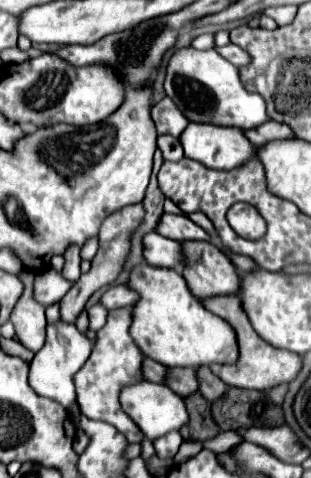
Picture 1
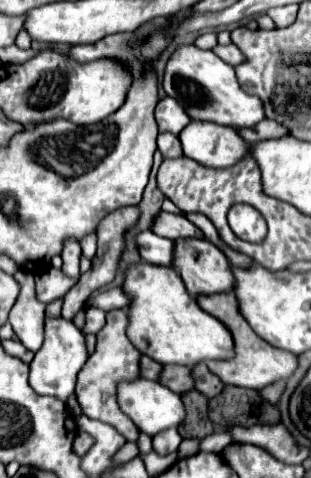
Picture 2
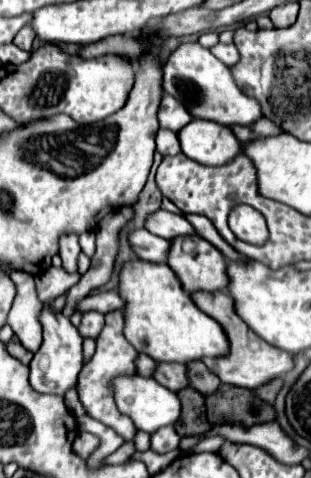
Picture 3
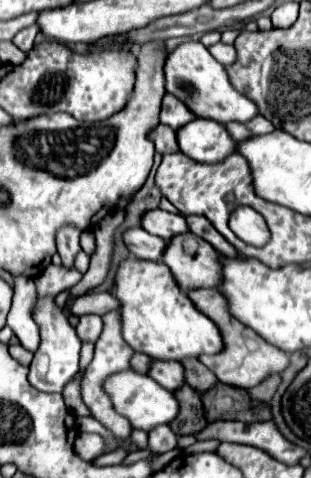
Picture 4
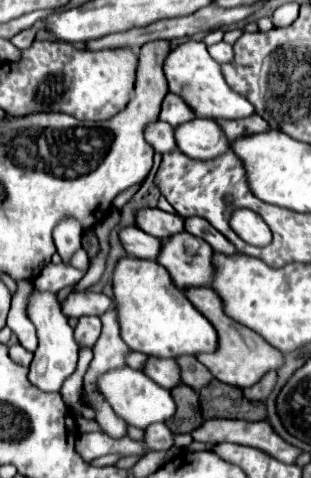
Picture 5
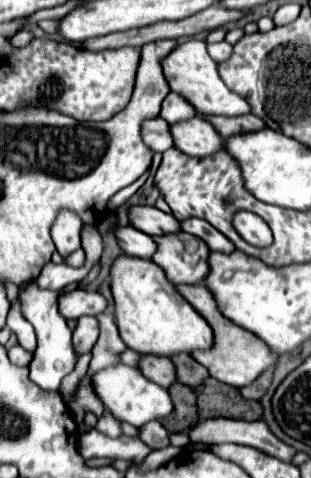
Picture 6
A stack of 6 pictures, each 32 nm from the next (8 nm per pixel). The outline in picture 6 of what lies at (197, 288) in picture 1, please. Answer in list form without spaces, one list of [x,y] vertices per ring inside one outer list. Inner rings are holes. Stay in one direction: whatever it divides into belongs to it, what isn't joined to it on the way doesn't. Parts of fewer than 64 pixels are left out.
[[[186,232],[156,236],[154,240],[158,242],[158,250],[152,260],[164,268],[174,286],[206,282],[210,272],[210,248],[204,244],[204,240]]]

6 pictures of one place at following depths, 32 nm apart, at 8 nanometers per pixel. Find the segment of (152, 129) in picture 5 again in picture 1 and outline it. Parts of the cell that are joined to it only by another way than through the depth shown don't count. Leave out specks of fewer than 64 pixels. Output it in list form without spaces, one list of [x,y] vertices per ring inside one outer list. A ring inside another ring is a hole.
[[[160,136],[160,138],[158,138],[158,148],[162,150],[164,160],[176,162],[176,160],[182,160],[182,158],[184,158],[182,146],[180,146],[180,140],[178,140],[178,138],[172,138],[172,136]]]

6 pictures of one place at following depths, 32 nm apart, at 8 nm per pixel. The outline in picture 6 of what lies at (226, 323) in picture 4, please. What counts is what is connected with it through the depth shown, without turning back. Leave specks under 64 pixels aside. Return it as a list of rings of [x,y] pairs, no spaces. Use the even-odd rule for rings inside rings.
[[[198,284],[198,286],[176,286],[180,290],[180,294],[196,308],[196,312],[200,312],[208,324],[212,326],[214,330],[214,346],[212,350],[200,350],[200,352],[192,352],[192,356],[208,368],[210,376],[224,382],[224,384],[230,384],[230,386],[236,386],[236,388],[244,388],[248,384],[252,384],[264,370],[268,368],[274,368],[276,362],[278,362],[278,354],[272,352],[268,348],[268,344],[264,344],[264,340],[260,340],[258,336],[254,336],[252,332],[240,328],[238,324],[234,324],[232,320],[228,320],[220,308],[218,308],[218,302],[214,300],[212,292],[204,286],[204,284]]]

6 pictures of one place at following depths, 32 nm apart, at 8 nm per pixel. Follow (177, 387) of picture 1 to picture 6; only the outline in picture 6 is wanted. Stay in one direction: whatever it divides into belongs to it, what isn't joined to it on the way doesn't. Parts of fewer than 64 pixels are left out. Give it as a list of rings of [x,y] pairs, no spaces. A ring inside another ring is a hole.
[[[148,354],[140,360],[140,372],[162,388],[170,388],[176,382],[176,366],[170,358]]]

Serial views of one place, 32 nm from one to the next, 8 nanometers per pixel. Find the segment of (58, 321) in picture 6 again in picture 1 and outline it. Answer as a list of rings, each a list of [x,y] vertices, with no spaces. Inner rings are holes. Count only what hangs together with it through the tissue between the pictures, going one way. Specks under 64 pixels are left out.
[[[62,320],[56,324],[48,324],[46,330],[46,344],[42,350],[36,352],[34,360],[30,362],[30,386],[44,398],[50,398],[58,402],[70,416],[72,422],[76,424],[76,430],[80,432],[80,408],[76,404],[76,394],[74,394],[74,382],[72,376],[78,372],[78,368],[88,360],[90,352],[94,348],[94,340],[90,340],[86,334],[80,334],[74,324],[64,324]]]

